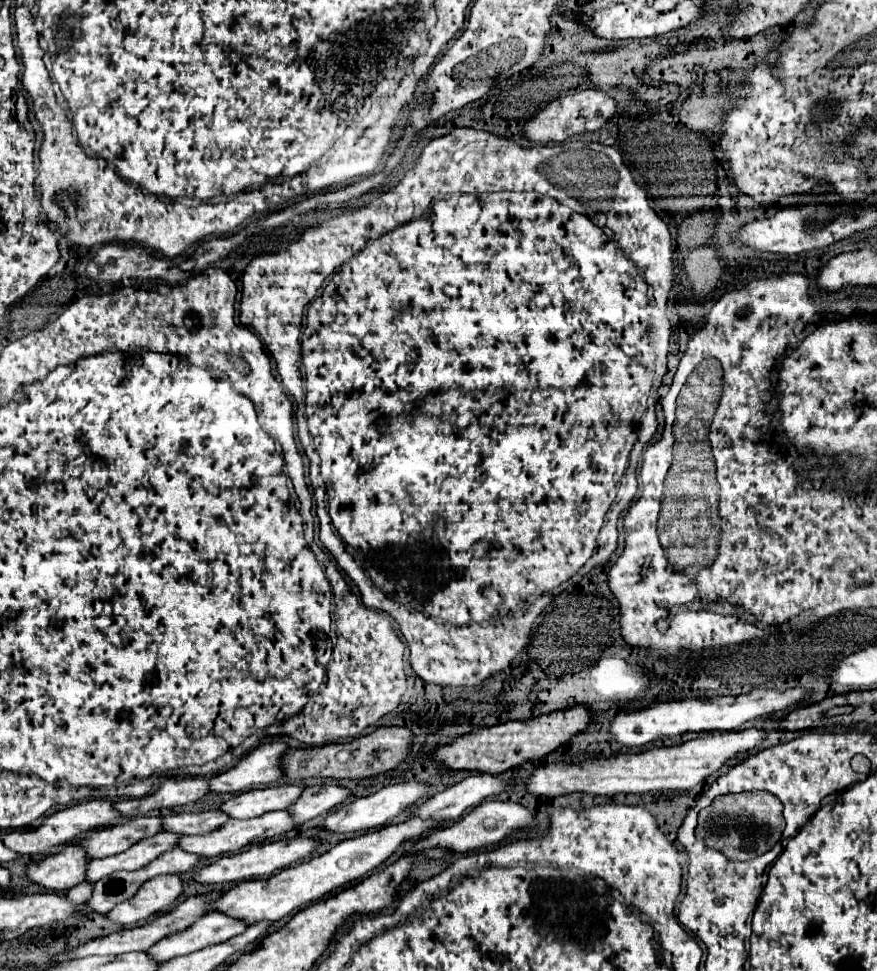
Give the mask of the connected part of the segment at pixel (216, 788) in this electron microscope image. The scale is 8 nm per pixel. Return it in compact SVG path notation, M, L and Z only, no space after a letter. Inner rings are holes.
M266 742L246 754L234 768L210 778L210 792L244 792L258 786L268 786L284 778L278 766L278 756L286 752L282 742Z

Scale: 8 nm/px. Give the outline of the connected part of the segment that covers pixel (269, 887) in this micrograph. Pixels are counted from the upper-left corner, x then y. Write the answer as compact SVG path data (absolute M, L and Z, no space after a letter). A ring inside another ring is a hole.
M412 818L412 820L406 820L406 822L384 826L376 832L366 832L362 836L342 840L340 844L326 850L324 854L320 854L320 856L316 856L308 862L302 862L298 866L284 868L278 874L272 874L270 878L246 880L246 882L240 882L236 886L232 886L230 890L222 892L220 898L216 898L208 906L208 910L210 912L222 912L230 918L236 918L236 920L244 922L246 926L258 924L262 920L278 922L284 916L290 916L292 912L296 912L298 908L304 908L312 902L318 902L326 894L342 888L344 884L348 884L352 880L358 880L366 872L380 866L406 840L420 838L422 832L426 832L430 828L436 828L436 826L438 826L438 822L422 822L420 818Z

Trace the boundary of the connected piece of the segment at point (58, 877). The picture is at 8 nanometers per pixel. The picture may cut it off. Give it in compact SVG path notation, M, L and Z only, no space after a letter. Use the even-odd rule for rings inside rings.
M64 846L60 852L54 852L38 862L30 862L26 878L38 886L50 890L70 890L84 882L88 858L78 846Z

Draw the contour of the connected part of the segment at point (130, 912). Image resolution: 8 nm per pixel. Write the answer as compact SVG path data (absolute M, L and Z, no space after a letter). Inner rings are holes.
M180 876L150 878L140 886L134 898L120 902L110 912L106 912L106 918L118 926L138 924L140 920L148 920L154 914L170 910L170 906L174 906L182 894L182 888L184 882Z

